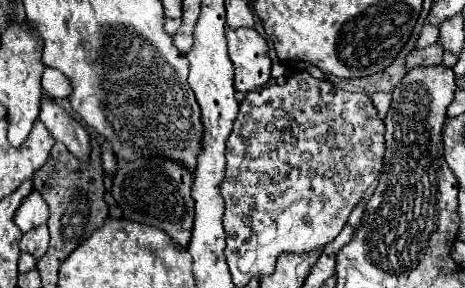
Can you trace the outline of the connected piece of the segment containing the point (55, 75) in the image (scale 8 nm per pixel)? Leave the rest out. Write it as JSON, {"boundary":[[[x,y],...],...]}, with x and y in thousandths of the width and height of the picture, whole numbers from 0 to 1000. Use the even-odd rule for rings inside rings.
{"boundary":[[[97,236],[88,299],[92,299],[97,326],[118,340],[118,347],[144,340],[144,326],[153,319],[153,299],[144,299],[144,271],[135,271],[135,257],[127,243],[118,243],[118,236]]]}

